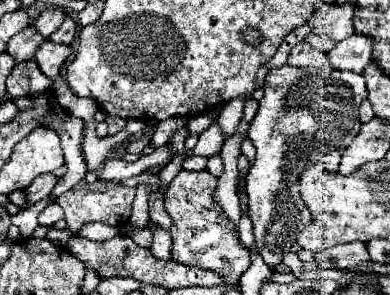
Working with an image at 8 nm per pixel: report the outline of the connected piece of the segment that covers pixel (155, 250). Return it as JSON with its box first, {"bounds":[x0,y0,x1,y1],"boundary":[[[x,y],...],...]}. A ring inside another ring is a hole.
{"bounds":[147,221,171,259],"boundary":[[[147,221],[147,229],[153,233],[153,243],[151,243],[151,253],[155,257],[161,257],[161,259],[171,259],[171,235],[169,231],[157,227],[153,221]]]}

